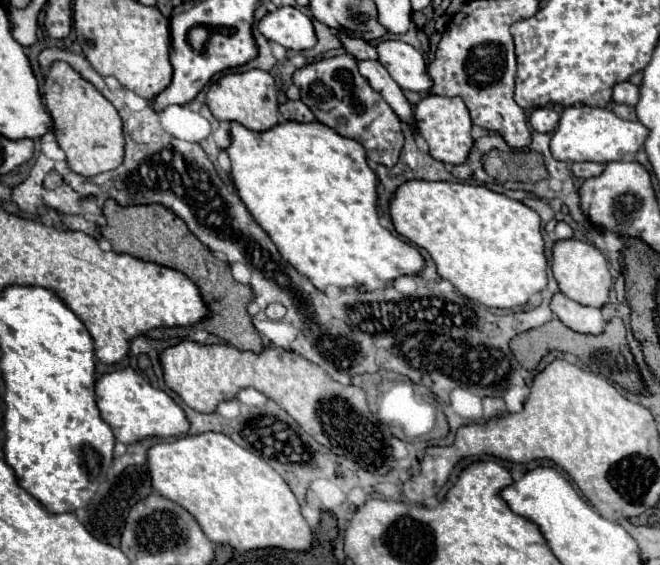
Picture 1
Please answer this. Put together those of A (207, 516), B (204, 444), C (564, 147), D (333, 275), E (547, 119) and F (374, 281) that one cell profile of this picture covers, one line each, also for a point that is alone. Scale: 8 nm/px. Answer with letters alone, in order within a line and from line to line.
A B
C
D F
E

